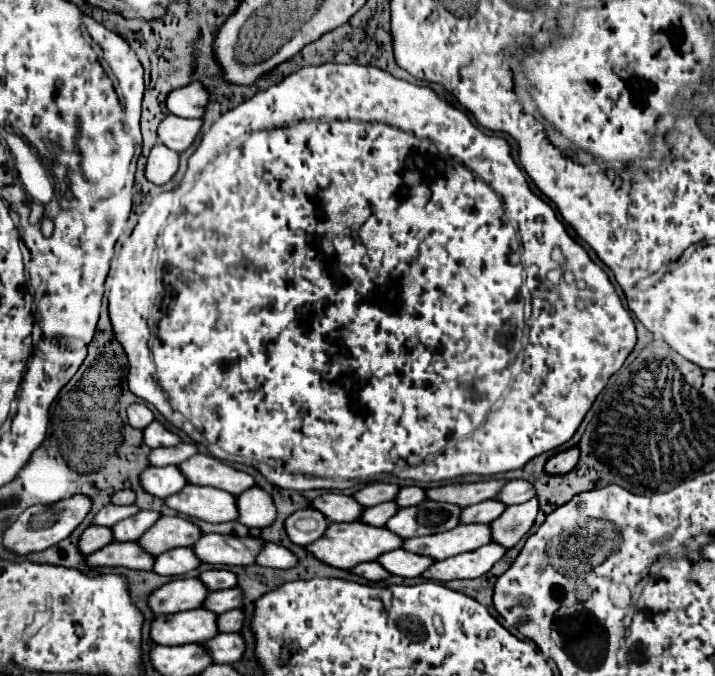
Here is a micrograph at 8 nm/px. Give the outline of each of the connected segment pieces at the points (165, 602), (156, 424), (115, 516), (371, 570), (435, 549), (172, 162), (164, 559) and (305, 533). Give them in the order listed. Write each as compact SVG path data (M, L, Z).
M179 578L155 590L149 596L149 606L153 612L171 610L175 614L175 612L201 608L207 596L209 588L205 588L205 584L199 578Z
M153 420L145 430L143 430L143 436L145 436L145 444L149 448L159 448L159 446L177 446L181 444L181 438L167 430L159 420Z
M107 504L105 508L101 508L93 520L93 524L99 524L99 526L115 526L117 522L133 516L139 512L139 506L137 504L131 504L131 506L115 506L115 504Z
M363 562L363 564L357 564L357 568L353 568L355 574L367 578L367 580L387 580L391 574L389 570L385 570L379 562Z
M461 524L447 532L409 538L405 540L405 550L435 556L435 560L445 560L461 552L477 550L479 546L485 546L491 540L493 536L489 524Z
M157 144L147 158L145 170L147 180L151 180L153 184L165 184L175 176L177 170L179 170L179 152L167 148L165 144Z
M173 548L155 558L153 572L163 574L163 576L183 576L189 570L197 568L199 564L201 560L193 552L193 548Z
M313 508L299 510L291 514L289 520L285 520L285 530L289 538L295 540L295 544L299 546L305 546L305 544L309 546L317 542L327 528L329 528L329 520L325 520L325 516Z

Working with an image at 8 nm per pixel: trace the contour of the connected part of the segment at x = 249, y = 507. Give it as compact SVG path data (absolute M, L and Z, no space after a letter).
M253 486L249 488L249 492L237 496L237 506L239 522L251 528L267 528L277 518L277 506L273 496L259 486Z

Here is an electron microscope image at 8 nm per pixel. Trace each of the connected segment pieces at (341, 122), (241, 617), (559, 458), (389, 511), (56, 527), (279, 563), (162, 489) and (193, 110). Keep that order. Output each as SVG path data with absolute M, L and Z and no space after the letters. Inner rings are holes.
M327 62L327 64L321 64L321 66L305 66L305 68L301 68L301 70L297 70L297 72L295 72L295 74L289 74L289 76L287 76L287 78L285 78L285 80L283 80L283 82L279 82L279 84L275 84L275 86L271 86L271 88L267 88L267 90L263 90L263 92L257 92L257 94L255 94L255 96L253 96L253 98L249 98L249 100L245 100L245 102L243 102L243 104L239 104L239 106L237 106L237 108L233 108L233 110L229 110L229 112L227 112L227 114L223 114L223 116L221 116L221 118L219 118L219 120L217 120L217 122L215 122L215 124L213 124L213 126L211 126L211 130L209 130L209 132L207 132L207 134L203 134L203 140L201 140L201 144L199 144L199 148L197 148L197 150L195 150L195 152L193 152L193 156L191 156L191 158L189 158L189 168L187 168L187 174L185 174L185 178L183 178L183 182L181 182L181 184L179 184L179 186L177 186L177 188L175 188L175 190L171 190L171 192L163 192L163 194L159 194L159 196L157 196L157 198L153 198L153 202L151 202L151 204L149 204L149 208L147 208L147 210L145 210L145 212L143 212L143 214L141 214L141 216L139 216L139 222L137 222L137 226L135 226L135 228L133 228L133 232L131 232L131 236L129 236L129 238L127 238L127 240L125 240L125 242L123 242L123 248L121 248L121 252L119 252L119 258L117 258L117 268L115 268L115 276L113 276L113 284L111 284L111 290L109 290L109 316L111 316L111 322L113 322L113 332L115 332L115 336L117 336L117 340L119 340L119 342L121 342L121 346L123 346L123 348L125 348L125 354L127 354L127 358L129 358L129 376L127 376L127 386L129 386L129 390L131 390L131 392L133 392L133 394L135 394L135 396L139 396L139 398L143 398L143 400L145 400L145 402L149 402L149 404L153 404L153 406L155 406L155 408L157 408L157 410L159 410L159 412L161 412L161 414L163 414L163 416L165 416L165 418L167 418L167 420L169 420L169 422L171 422L171 424L172 424L172 425L173 425L173 426L174 426L174 427L176 427L176 428L177 428L177 429L179 429L179 430L181 430L181 431L183 431L183 432L185 432L185 433L186 433L186 434L187 434L187 435L188 435L188 436L189 436L189 437L190 437L190 438L191 438L191 439L192 439L192 440L193 440L193 442L194 442L194 443L196 443L196 444L201 444L201 445L204 445L204 446L206 446L206 448L207 448L207 449L208 449L208 451L209 451L209 453L210 453L210 454L211 454L211 455L212 455L212 456L215 456L215 458L219 458L219 459L221 459L221 460L223 460L223 461L225 461L225 460L226 460L226 461L230 461L230 462L236 462L236 463L241 463L241 464L244 464L244 465L247 465L247 466L251 466L251 467L254 467L254 468L255 468L255 469L257 469L257 470L258 470L258 471L259 471L259 472L260 472L260 473L261 473L261 474L265 474L265 476L267 476L267 478L269 478L269 482L273 482L273 484L275 484L275 486L281 486L281 488L293 488L293 490L311 490L311 488L325 488L325 490L333 490L333 488L339 488L339 490L343 490L343 488L349 488L349 484L347 484L347 486L345 486L345 480L321 480L321 478L347 478L347 480L369 480L369 478L373 478L373 476L377 476L377 474L383 474L383 472L393 472L393 474L395 474L395 476L401 476L401 478L417 478L417 480L419 480L419 478L421 478L421 480L423 480L423 482L439 482L439 480L445 480L445 478L457 478L457 476L463 476L463 475L466 475L466 474L479 474L479 475L482 475L482 476L491 476L491 474L499 474L499 472L509 472L509 470L517 470L517 468L523 468L523 466L525 466L525 464L527 464L527 462L529 462L529 460L531 460L531 458L535 458L535 456L537 456L537 454L543 454L543 452L547 452L547 450L553 450L553 448L557 448L557 446L561 446L561 444L565 444L565 442L567 442L567 440L569 440L569 438L571 438L571 436L573 436L573 434L575 434L575 430L577 430L577 428L579 428L579 424L581 424L581 422L583 422L583 418L585 418L585 414L587 414L587 410L589 410L589 408L591 408L591 404L593 404L593 402L595 402L595 398L597 398L597 396L599 396L599 392L601 392L601 390L603 390L603 388L605 388L605 386L607 386L607 380L609 380L609 378L611 378L611 376L613 376L613 374L615 374L615 372L617 372L617 370L619 370L619 368L621 368L621 366L623 366L623 362L625 362L625 358L627 358L627 356L629 356L629 352L631 352L631 350L633 350L633 346L635 346L635 340L637 340L637 336L635 336L635 322L633 322L633 318L631 318L631 314L629 314L629 312L627 312L627 310L625 310L625 308L623 308L623 302L621 302L621 298L619 298L619 294L617 294L617 292L615 292L615 288L613 288L613 284L611 284L611 282L609 282L609 278L607 278L607 274L605 274L605 272L603 272L603 270L601 270L601 268L599 268L599 266L597 266L597 264L593 264L593 260L591 260L591 258L589 258L589 256L587 256L587 254L585 254L585 250L583 250L583 248L581 248L581 246L579 246L579 244L577 244L577 242L575 242L575 240L573 240L573 238L571 238L571 236L569 236L569 234L567 234L567 230L565 230L565 226L563 226L563 222L561 222L561 220L559 220L559 218L557 218L557 214L555 214L555 210L553 210L553 208L551 208L551 206L549 206L549 204L547 204L547 202L543 202L543 200L541 200L541 198L539 198L539 196L535 196L535 194L533 194L533 192L531 192L531 190L529 190L529 184L527 184L527 180L525 180L525 174L523 174L523 172L521 172L521 170L519 170L519 166L517 166L517 164L515 164L515 160L513 160L513 156L511 156L511 148L509 148L509 144L507 144L507 140L505 140L505 138L497 138L497 136L487 136L487 134L483 134L483 132L481 132L481 130L479 130L479 128L477 128L477 126L473 126L473 124L471 124L471 120L469 120L469 118L467 118L467 114L465 114L465 112L463 112L463 110L459 110L459 108L455 108L455 106L451 106L451 104L447 104L447 102L445 102L445 100L441 100L441 98L439 98L439 96L437 96L437 94L435 94L435 92L433 92L433 90L431 90L431 88L427 88L427 86L419 86L419 84L411 84L411 82L407 82L407 80L401 80L401 78L395 78L395 76L391 76L391 74L389 74L389 72L383 72L383 70L379 70L379 68L375 68L375 66L361 66L361 64L337 64L337 62ZM553 248L559 248L559 250L560 250L560 251L561 251L561 254L553 254ZM522 262L525 262L525 270L527 270L527 288L529 288L529 290L531 290L531 296L533 296L533 314L531 314L531 318L529 318L529 346L527 346L527 354L525 354L525 366L523 366L523 368L521 368L521 372L519 372L519 374L517 374L517 376L515 376L515 380L511 380L511 378L513 378L513 372L511 372L511 368L513 368L513 358L515 358L515 360L517 360L517 352L519 352L519 350L521 350L521 338L523 338L523 330L525 330L525 318L523 318L523 304L521 304L521 302L519 302L519 288L521 288L521 284L523 284L523 279L525 279L525 278L526 278L526 274L523 274L523 272L524 272L524 271L525 271L525 270L524 270L524 265L523 265L523 263L522 263ZM557 266L559 266L559 267L560 267L560 268L561 268L561 269L562 269L562 270L563 270L563 271L566 271L566 272L565 272L565 273L564 273L564 274L563 274L563 276L562 276L562 277L561 277L561 279L560 279L560 281L559 281L559 284L558 284L558 285L557 285L557 286L554 286L554 285L552 285L552 284L551 284L551 283L550 283L550 282L549 282L549 280L545 280L545 276L547 276L547 272L549 272L549 270L551 270L551 268L557 268ZM575 283L585 283L585 284L586 284L586 286L585 286L585 288L584 288L584 289L583 289L583 290L579 290L579 291L578 291L578 293L579 293L579 295L578 295L578 296L576 296L576 298L577 298L577 297L579 297L579 299L582 299L582 300L584 300L584 301L585 301L585 302L586 302L586 308L585 308L585 310L583 310L583 311L580 311L580 310L577 310L577 306L575 306L575 298L573 298L573 303L572 303L572 304L573 304L573 305L572 305L572 304L570 304L570 286L575 286L575 285L574 285L574 284L575 284ZM499 398L503 398L503 404L501 404L501 408L499 408L499 410L495 410L495 412L489 412L489 414L487 414L487 418L486 418L486 412L485 412L485 410L487 410L487 408L489 408L489 410L491 410L491 406L493 406L493 404L495 404L495 402L497 402L497 400L499 400ZM409 466L413 466L413 470L415 470L415 472L399 472L399 470L407 470L407 468L409 468Z
M239 608L229 610L217 618L219 632L239 632L243 628L243 622L245 622L245 612Z
M569 448L569 450L563 450L563 452L557 452L553 458L547 460L545 464L545 470L549 474L565 474L565 472L571 472L571 468L579 462L579 448Z
M385 502L385 504L377 504L373 508L367 508L367 512L363 512L361 520L365 520L367 524L373 526L385 526L389 518L393 518L399 512L397 502Z
M75 494L75 496L69 496L61 502L57 502L55 506L43 506L43 504L35 504L31 506L29 510L25 510L17 522L7 528L5 532L5 546L11 548L13 552L17 554L29 554L29 552L41 552L61 540L65 540L67 536L71 536L71 532L85 520L85 516L89 514L91 510L91 504L93 500L87 496L87 494Z
M269 542L261 550L261 556L257 556L257 564L273 566L273 568L295 568L299 564L299 558L289 548L285 548L283 544Z
M153 466L149 468L149 472L145 472L141 484L145 490L149 490L149 494L167 498L171 494L181 492L187 486L187 478L177 466L163 466L163 468Z
M191 82L179 90L173 90L167 98L167 108L171 114L181 118L203 118L205 106L209 102L209 92L201 82Z

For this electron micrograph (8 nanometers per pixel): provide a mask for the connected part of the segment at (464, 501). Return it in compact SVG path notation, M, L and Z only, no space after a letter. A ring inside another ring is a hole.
M495 478L479 480L479 482L453 482L453 484L429 488L427 498L461 504L461 508L467 508L471 504L495 498L505 484L507 484L507 480L495 480Z

